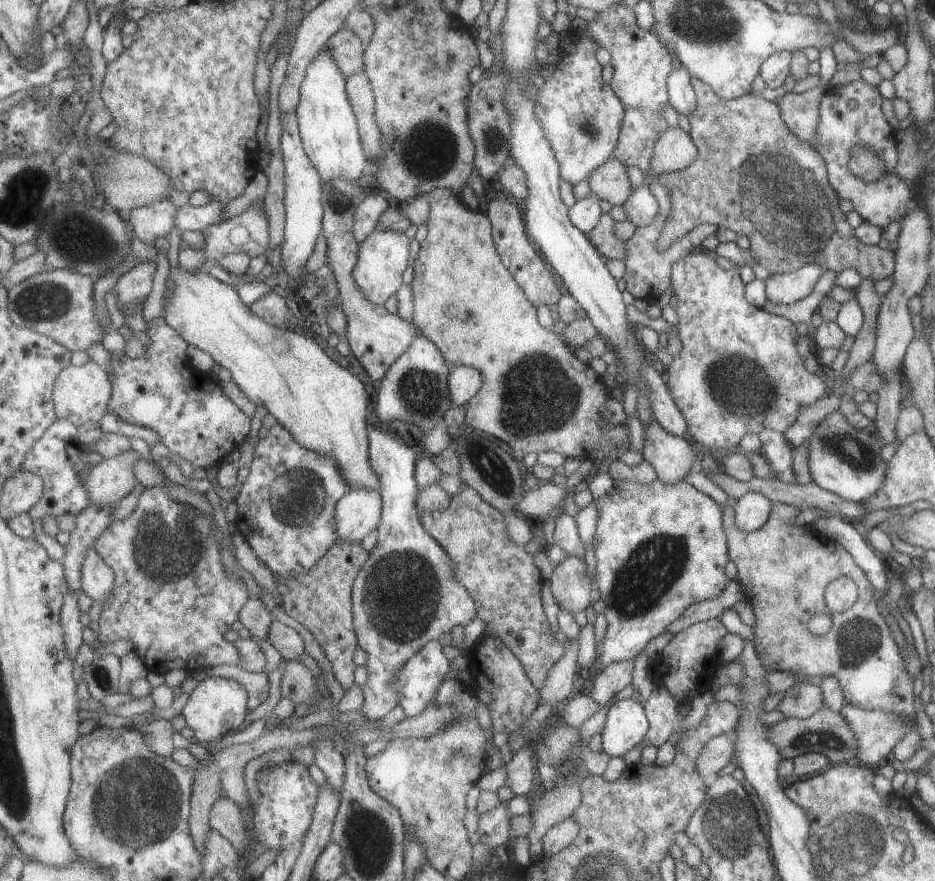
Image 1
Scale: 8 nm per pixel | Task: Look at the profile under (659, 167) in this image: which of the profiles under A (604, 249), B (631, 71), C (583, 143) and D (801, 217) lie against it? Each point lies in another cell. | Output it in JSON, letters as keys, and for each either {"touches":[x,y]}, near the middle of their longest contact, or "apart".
{"A":"apart","B":{"touches":[654,150]},"C":"apart","D":{"touches":[687,166]}}

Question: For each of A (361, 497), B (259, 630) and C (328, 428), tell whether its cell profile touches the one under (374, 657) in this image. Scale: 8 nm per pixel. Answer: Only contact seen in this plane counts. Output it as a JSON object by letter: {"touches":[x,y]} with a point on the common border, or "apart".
{"A":{"touches":[382,508]},"B":"apart","C":{"touches":[370,461]}}

